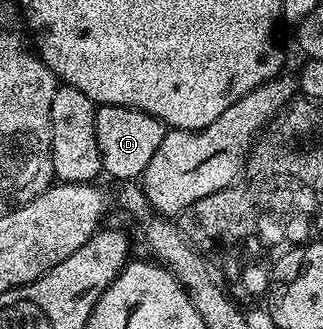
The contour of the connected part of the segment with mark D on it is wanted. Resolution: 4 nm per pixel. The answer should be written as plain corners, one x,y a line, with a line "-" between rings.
120,105
98,106
95,111
95,126
103,173
116,177
116,182
119,183
142,178
145,167
149,167
149,159
153,159
157,147
161,147
161,139
165,139
168,130
168,126
153,115

